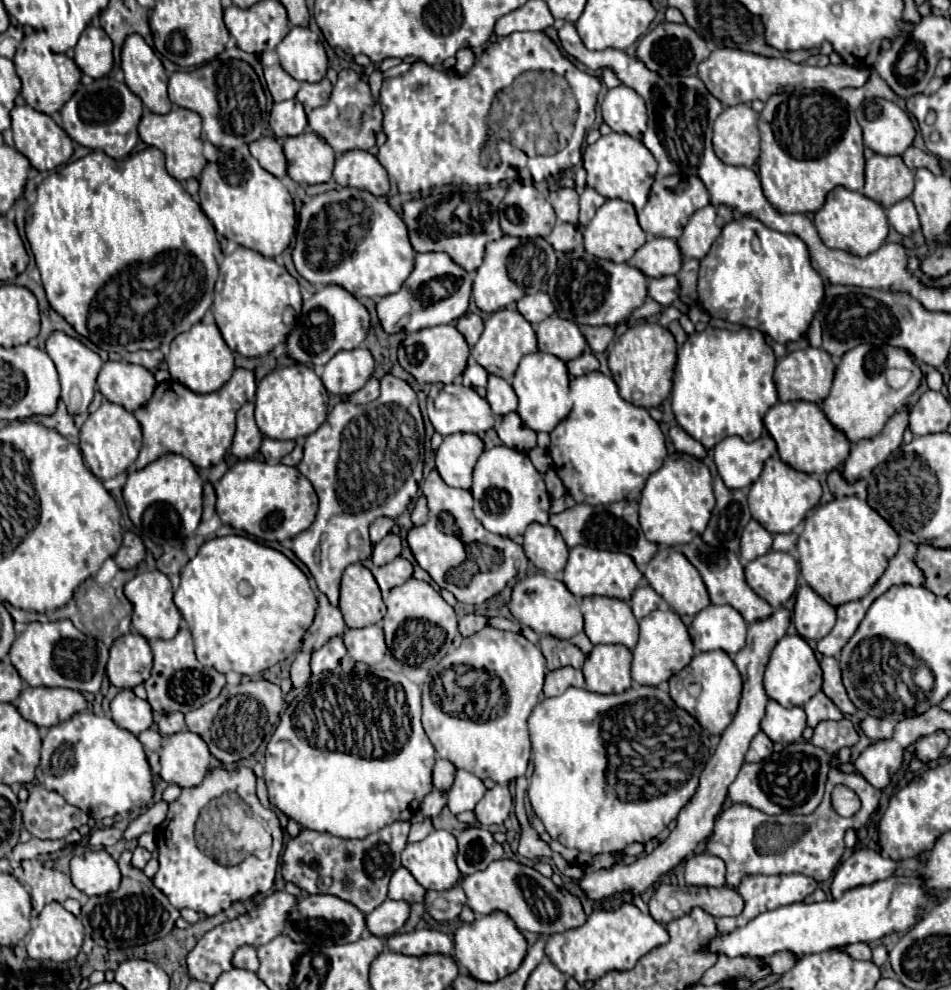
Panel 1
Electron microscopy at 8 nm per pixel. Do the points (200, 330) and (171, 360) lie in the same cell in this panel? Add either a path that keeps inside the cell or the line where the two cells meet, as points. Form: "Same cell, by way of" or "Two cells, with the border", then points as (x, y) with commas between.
Same cell, by way of (189, 346)

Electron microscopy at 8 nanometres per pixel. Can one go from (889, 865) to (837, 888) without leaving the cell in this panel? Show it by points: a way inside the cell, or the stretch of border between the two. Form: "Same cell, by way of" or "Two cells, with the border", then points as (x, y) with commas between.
Same cell, by way of (864, 875)

